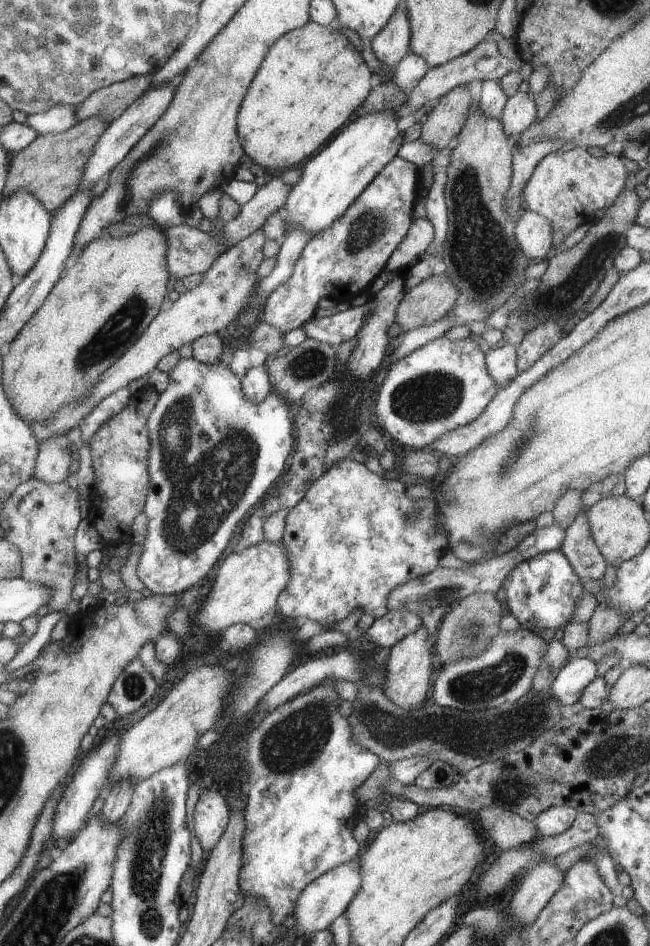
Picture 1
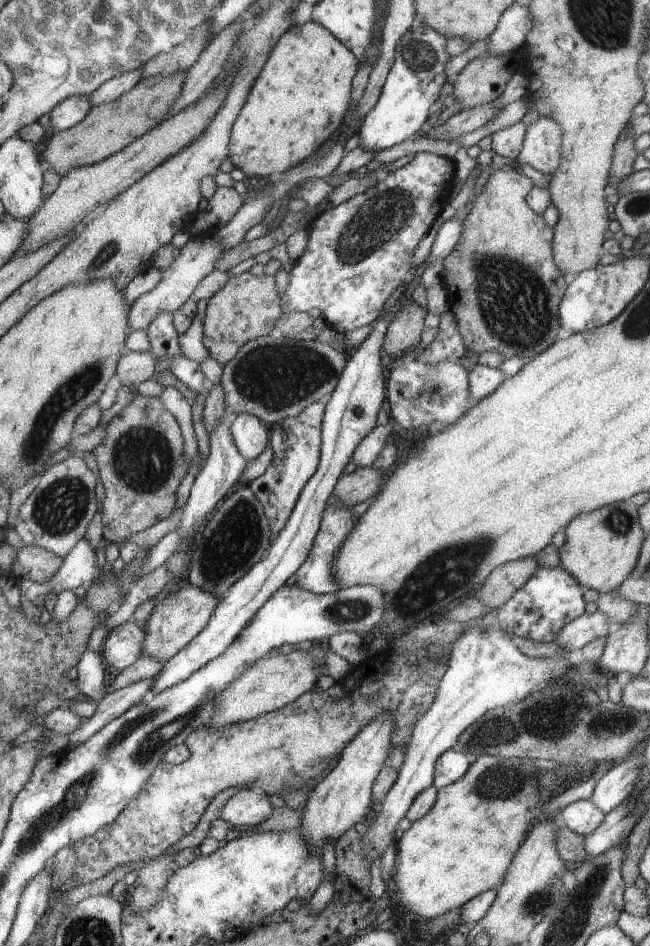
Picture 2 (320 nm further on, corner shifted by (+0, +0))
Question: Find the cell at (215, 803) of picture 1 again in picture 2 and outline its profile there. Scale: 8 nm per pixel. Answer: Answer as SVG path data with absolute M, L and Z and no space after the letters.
M249 787L241 789L225 802L219 818L228 822L231 828L235 826L255 826L264 821L273 808L267 794L255 794Z

